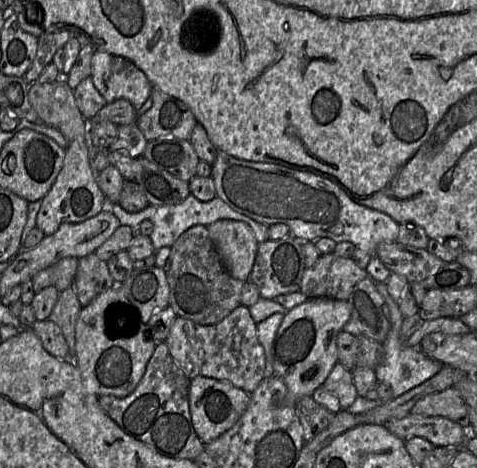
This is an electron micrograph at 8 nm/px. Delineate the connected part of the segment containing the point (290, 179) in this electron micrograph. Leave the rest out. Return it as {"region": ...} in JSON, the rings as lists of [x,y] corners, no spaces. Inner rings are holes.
{"region":[[[220,150],[212,164],[211,177],[217,196],[208,202],[202,202],[190,193],[180,204],[149,205],[137,213],[129,213],[118,204],[108,204],[105,209],[110,209],[121,225],[132,229],[137,229],[144,220],[151,221],[153,232],[150,239],[156,251],[171,247],[189,228],[195,225],[207,227],[220,219],[246,223],[259,244],[269,240],[269,226],[282,223],[289,226],[291,235],[303,242],[315,242],[321,238],[330,238],[336,243],[351,242],[373,255],[365,269],[376,283],[385,283],[390,276],[391,271],[375,256],[375,250],[382,242],[395,242],[400,225],[383,212],[357,204],[331,181],[277,164],[238,159]]]}

